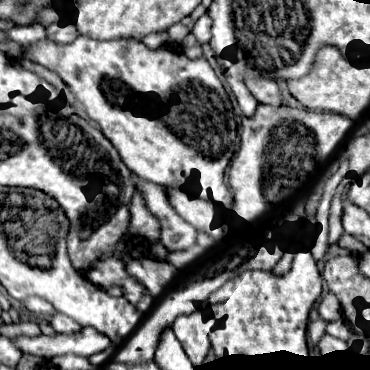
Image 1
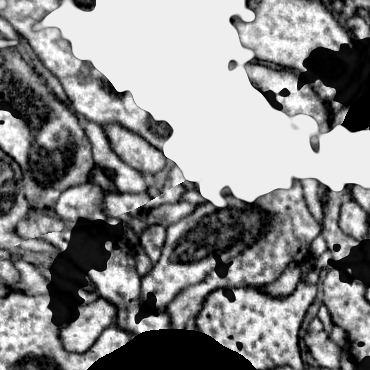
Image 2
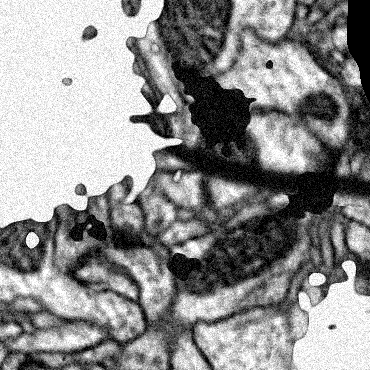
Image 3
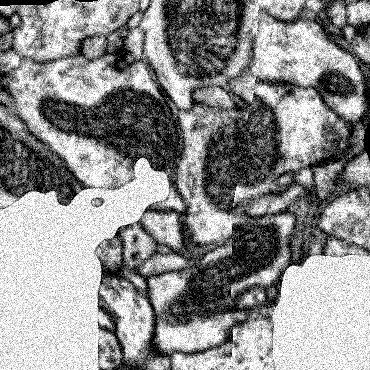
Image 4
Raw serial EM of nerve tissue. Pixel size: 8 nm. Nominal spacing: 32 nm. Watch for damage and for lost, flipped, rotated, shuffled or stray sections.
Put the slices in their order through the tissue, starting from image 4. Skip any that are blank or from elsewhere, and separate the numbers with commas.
4, 3, 1, 2

